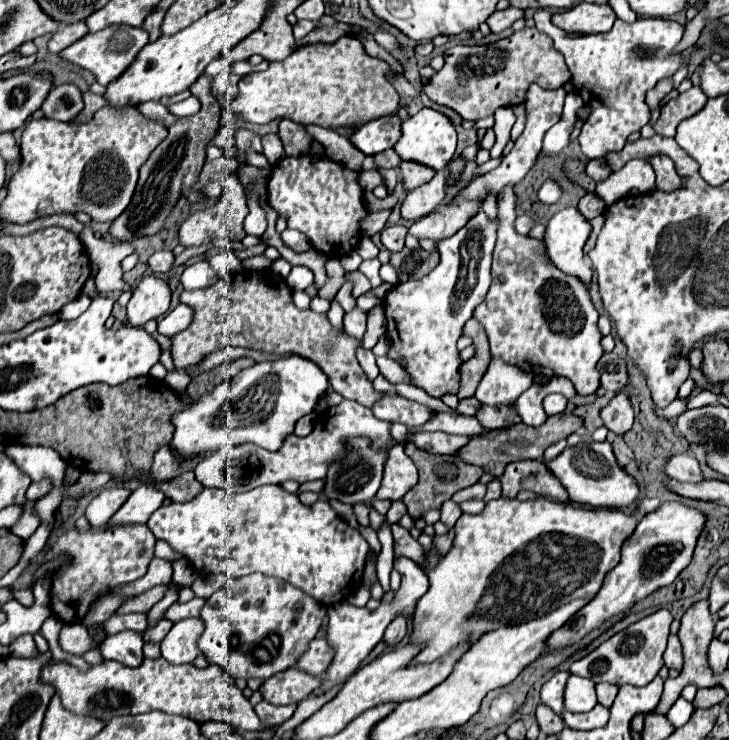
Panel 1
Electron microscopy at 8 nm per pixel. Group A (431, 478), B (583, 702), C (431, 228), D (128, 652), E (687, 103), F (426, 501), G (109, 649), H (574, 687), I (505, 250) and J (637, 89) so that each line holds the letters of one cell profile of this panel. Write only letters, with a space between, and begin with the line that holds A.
A F
B H
C
D G
E
I
J

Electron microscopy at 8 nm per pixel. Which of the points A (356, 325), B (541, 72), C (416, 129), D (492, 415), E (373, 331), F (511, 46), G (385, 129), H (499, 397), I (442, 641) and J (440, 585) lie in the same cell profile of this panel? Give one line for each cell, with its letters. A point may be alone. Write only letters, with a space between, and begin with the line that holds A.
A
B F
C
D
E
G
H
I J

